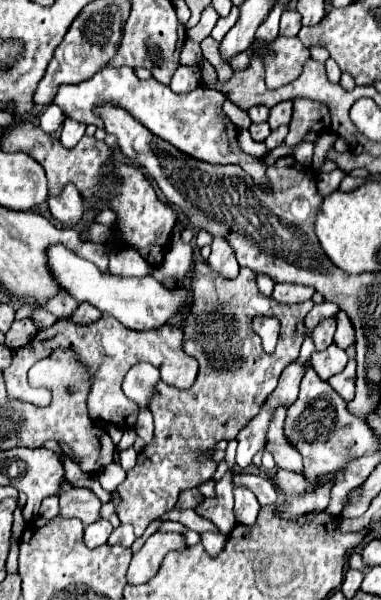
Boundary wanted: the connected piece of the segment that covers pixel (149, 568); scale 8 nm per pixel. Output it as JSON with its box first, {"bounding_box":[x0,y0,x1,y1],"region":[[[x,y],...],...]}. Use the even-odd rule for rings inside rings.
{"bounding_box":[127,532,185,584],"region":[[[173,532],[173,534],[153,534],[145,546],[133,556],[129,570],[127,570],[127,582],[129,584],[143,584],[147,582],[157,570],[159,570],[159,562],[163,560],[163,556],[171,550],[183,550],[185,540],[181,534]]]}

